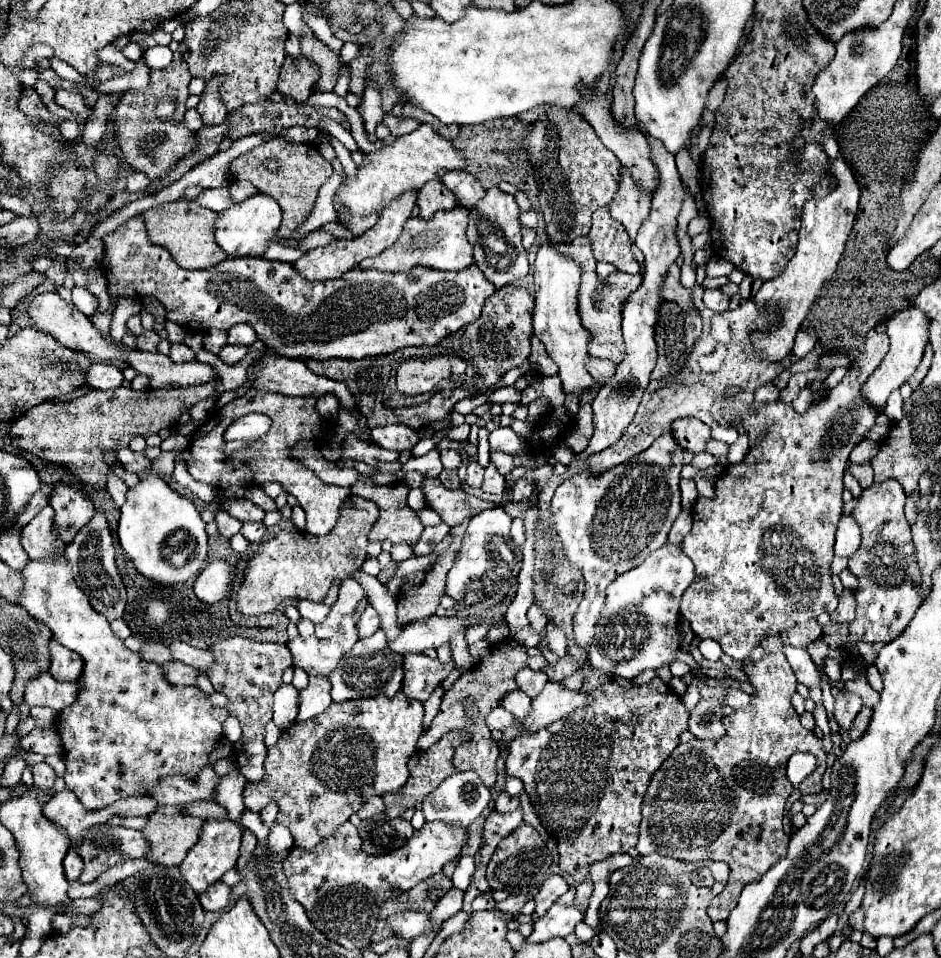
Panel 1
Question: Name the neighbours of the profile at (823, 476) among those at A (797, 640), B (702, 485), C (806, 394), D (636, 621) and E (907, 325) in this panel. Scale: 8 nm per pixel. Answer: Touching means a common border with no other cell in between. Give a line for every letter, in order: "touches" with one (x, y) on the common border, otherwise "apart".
A: touches (797, 624)
B: touches (712, 496)
C: touches (805, 411)
D: touches (691, 581)
E: touches (871, 373)

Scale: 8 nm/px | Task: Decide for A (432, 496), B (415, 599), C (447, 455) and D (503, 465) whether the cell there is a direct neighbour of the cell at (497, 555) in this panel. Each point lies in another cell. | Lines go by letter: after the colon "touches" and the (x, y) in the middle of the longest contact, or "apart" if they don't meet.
A: touches (481, 511)
B: touches (456, 557)
C: apart
D: apart

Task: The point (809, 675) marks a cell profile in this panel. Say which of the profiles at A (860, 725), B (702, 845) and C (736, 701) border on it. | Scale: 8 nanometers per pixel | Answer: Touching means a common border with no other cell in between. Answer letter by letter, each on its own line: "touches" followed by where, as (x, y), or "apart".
A: apart
B: touches (791, 666)
C: apart

